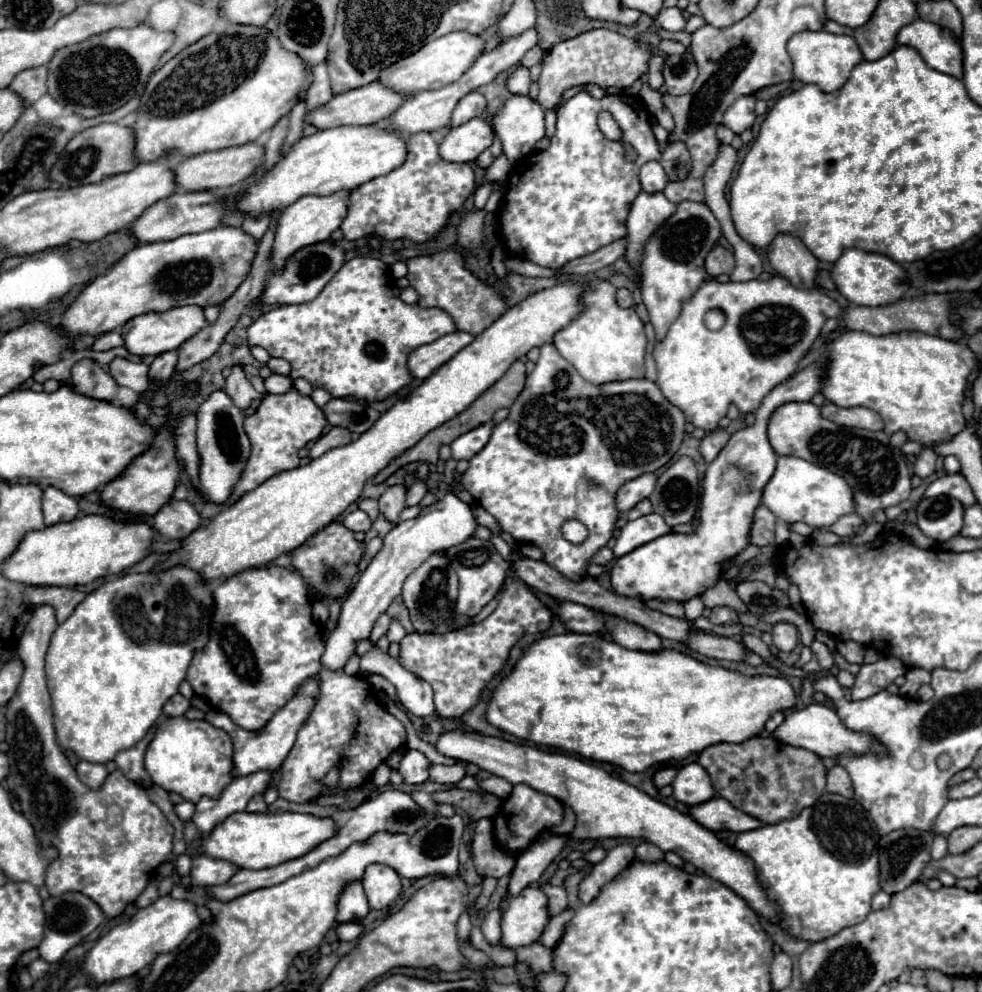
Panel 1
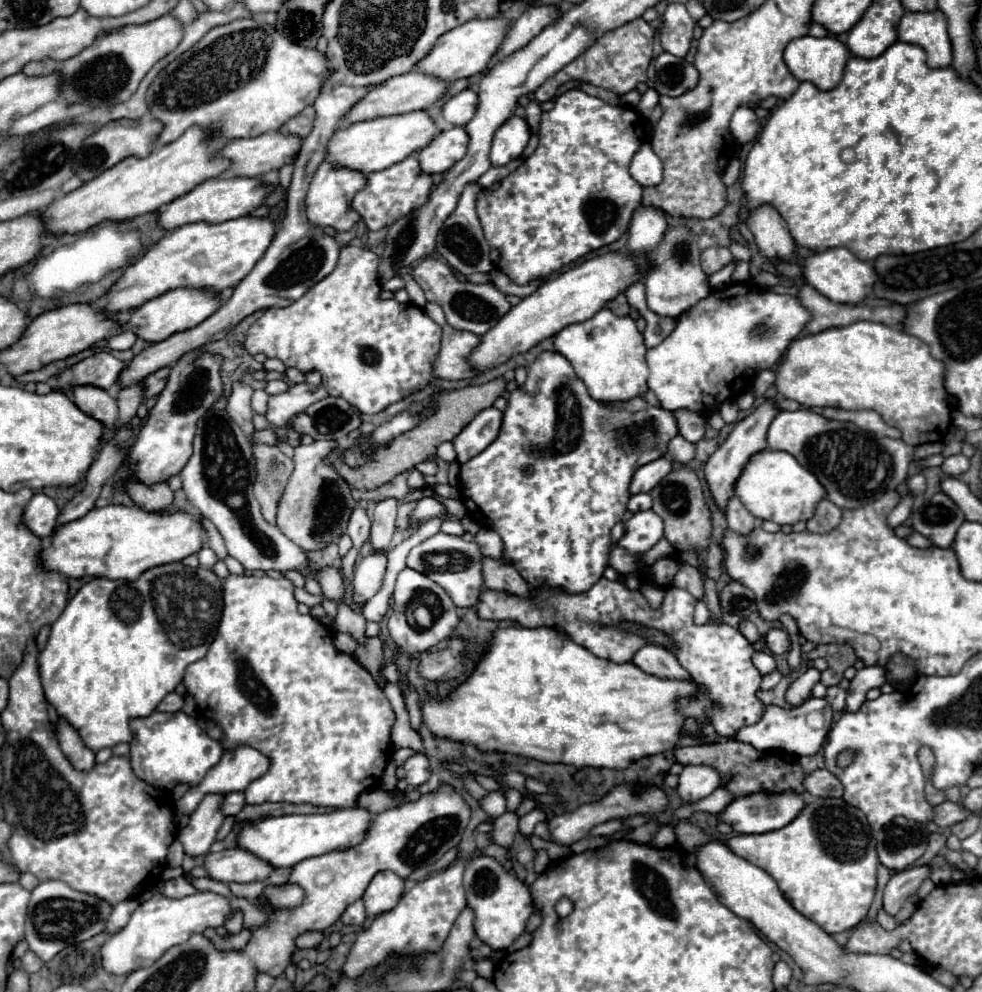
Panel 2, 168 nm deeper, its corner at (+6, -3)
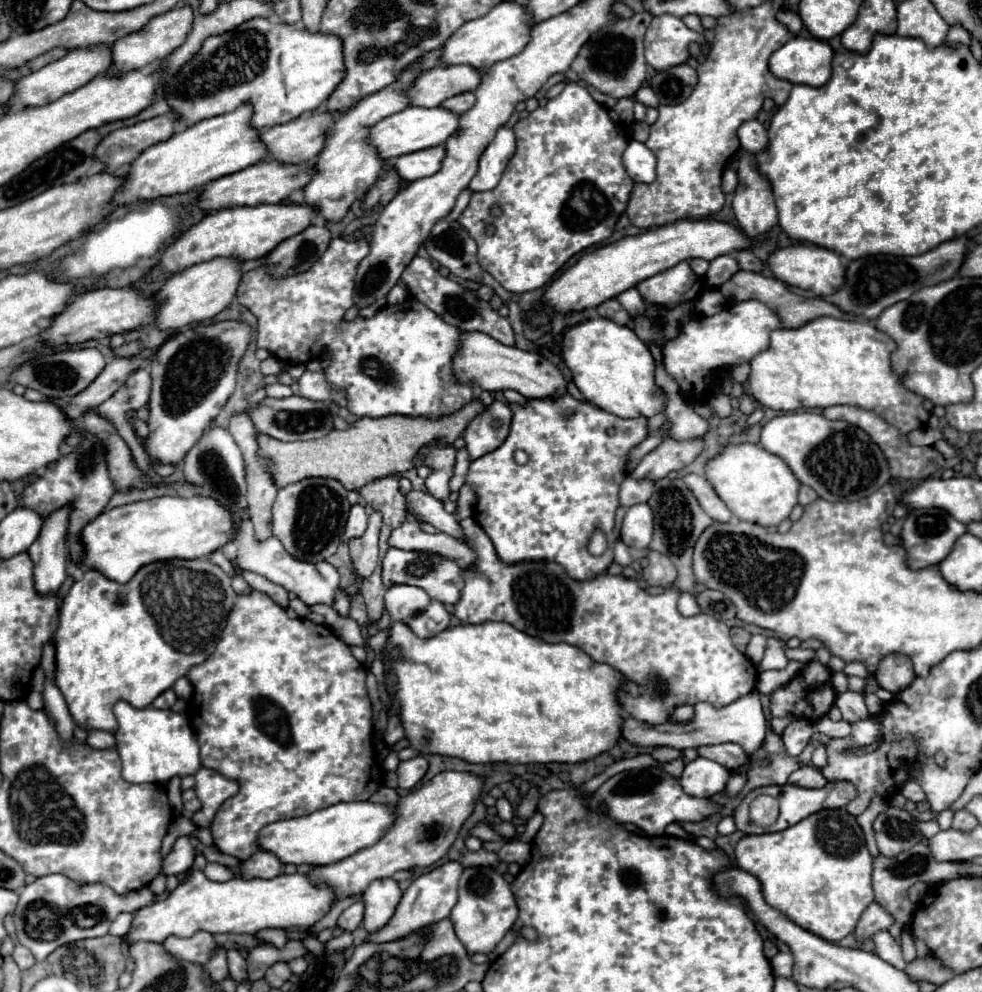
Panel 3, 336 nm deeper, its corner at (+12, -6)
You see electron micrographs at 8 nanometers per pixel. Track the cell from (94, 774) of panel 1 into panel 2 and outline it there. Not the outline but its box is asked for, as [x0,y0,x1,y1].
[58,719,94,771]

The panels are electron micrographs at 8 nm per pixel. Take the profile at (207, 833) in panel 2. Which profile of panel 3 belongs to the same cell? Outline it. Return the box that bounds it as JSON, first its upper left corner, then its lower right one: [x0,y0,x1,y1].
[162,836,196,876]

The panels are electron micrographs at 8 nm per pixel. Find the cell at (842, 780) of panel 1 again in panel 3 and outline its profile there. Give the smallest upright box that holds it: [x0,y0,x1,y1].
[788,766,828,788]

